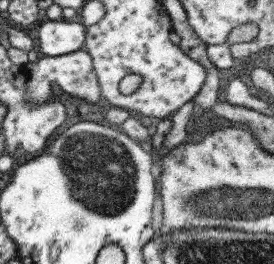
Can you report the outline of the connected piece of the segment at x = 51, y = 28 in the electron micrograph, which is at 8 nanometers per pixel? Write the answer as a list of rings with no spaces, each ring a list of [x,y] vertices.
[[[48,20],[33,35],[40,55],[54,56],[84,49],[85,26],[77,22]]]

